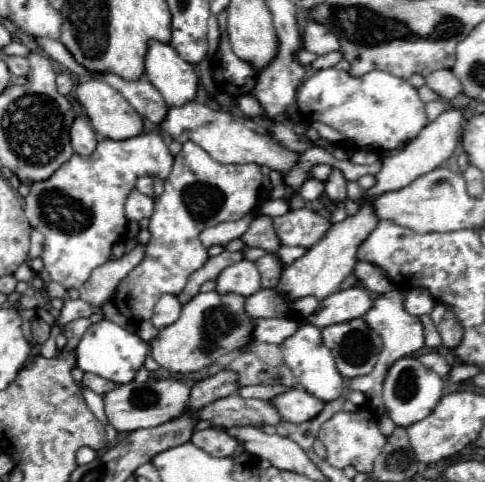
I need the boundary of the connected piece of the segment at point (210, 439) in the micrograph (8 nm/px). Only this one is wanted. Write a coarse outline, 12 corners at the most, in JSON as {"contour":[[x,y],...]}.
{"contour":[[226,429],[196,431],[192,443],[208,455],[230,457],[240,445]]}

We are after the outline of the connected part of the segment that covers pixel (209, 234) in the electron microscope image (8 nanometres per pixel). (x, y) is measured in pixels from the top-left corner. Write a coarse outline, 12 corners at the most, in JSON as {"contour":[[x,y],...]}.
{"contour":[[252,215],[218,223],[200,233],[204,247],[226,245],[244,235]]}

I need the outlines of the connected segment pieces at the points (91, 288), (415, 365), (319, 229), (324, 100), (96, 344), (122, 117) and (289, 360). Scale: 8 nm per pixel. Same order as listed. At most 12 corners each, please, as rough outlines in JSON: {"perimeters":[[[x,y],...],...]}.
{"perimeters":[[[144,245],[110,259],[80,287],[88,303],[110,301],[120,281],[144,259]],[[414,357],[392,363],[386,413],[398,427],[430,415],[440,375]],[[312,209],[274,219],[282,245],[310,247],[322,239],[330,219]],[[320,69],[304,119],[358,149],[400,147],[428,125],[418,89],[386,71]],[[108,319],[76,347],[82,371],[116,385],[144,365],[148,343]],[[100,79],[76,97],[100,137],[128,139],[142,117]],[[304,319],[282,345],[302,387],[334,401],[344,391],[320,329]]]}

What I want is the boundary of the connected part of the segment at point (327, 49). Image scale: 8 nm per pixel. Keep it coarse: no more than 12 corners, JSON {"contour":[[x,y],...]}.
{"contour":[[322,23],[304,29],[304,49],[324,55],[340,49],[338,37]]}

